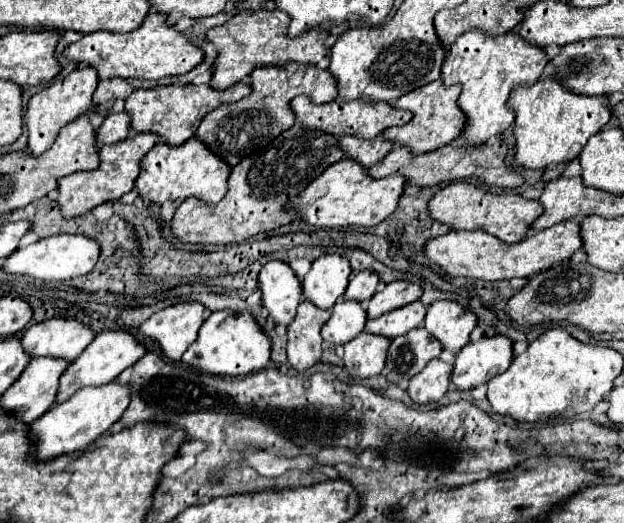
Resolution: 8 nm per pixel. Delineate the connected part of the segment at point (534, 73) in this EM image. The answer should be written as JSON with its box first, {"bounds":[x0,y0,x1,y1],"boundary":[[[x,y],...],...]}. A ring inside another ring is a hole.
{"bounds":[440,30,548,148],"boundary":[[[470,30],[464,36],[460,36],[452,44],[440,76],[444,86],[462,84],[458,106],[466,114],[466,124],[456,142],[466,148],[478,148],[498,138],[514,122],[514,114],[506,108],[512,88],[532,86],[534,80],[542,76],[546,64],[548,58],[542,52],[542,48],[526,44],[514,32],[496,38],[486,38],[478,30]]]}

